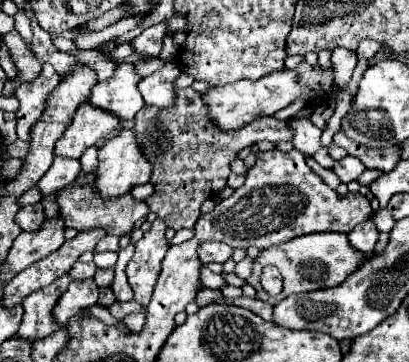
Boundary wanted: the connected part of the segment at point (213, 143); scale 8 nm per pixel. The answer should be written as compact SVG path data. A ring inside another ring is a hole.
M194 88L178 90L178 102L172 108L144 106L136 114L134 132L140 138L140 144L144 144L146 158L154 164L150 180L154 184L154 194L146 198L146 204L150 206L150 212L164 220L172 230L194 228L202 202L216 196L226 186L230 162L242 148L260 140L292 140L294 134L288 120L276 120L272 116L258 118L238 130L220 130L208 118L208 104L204 96Z

